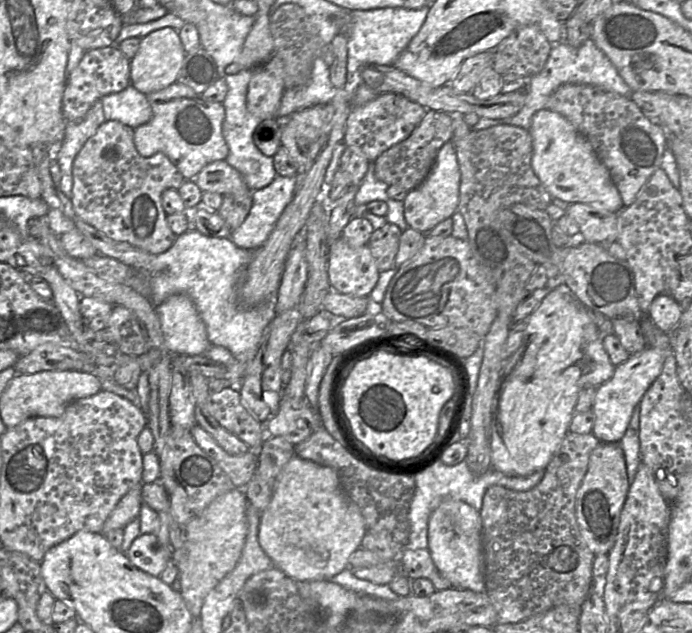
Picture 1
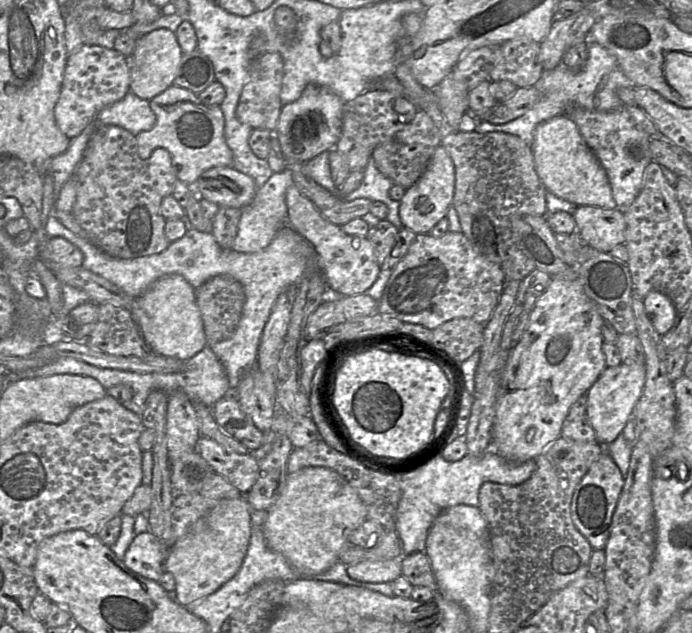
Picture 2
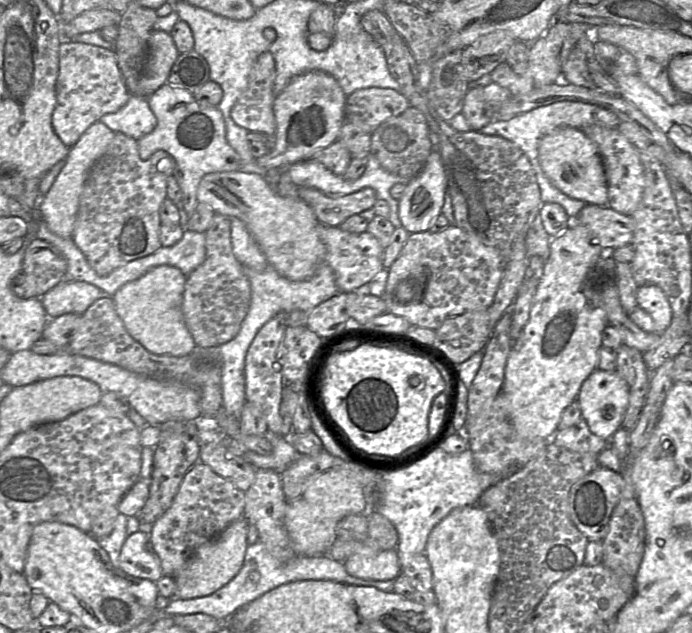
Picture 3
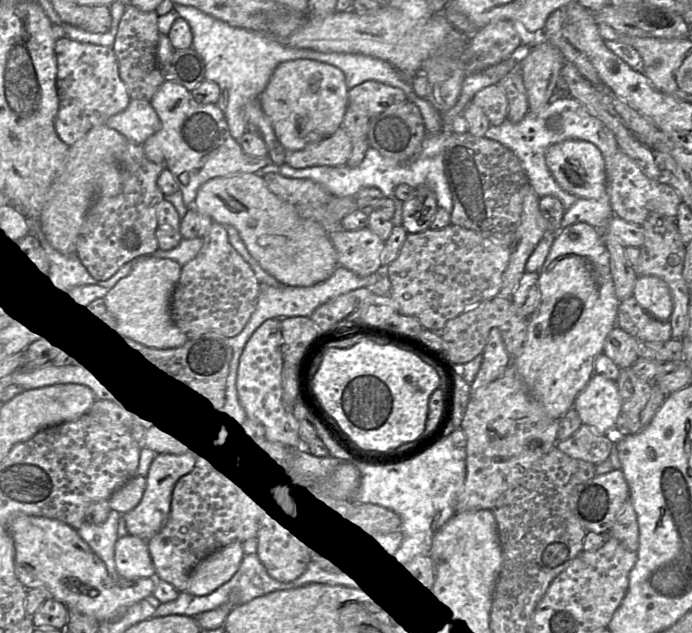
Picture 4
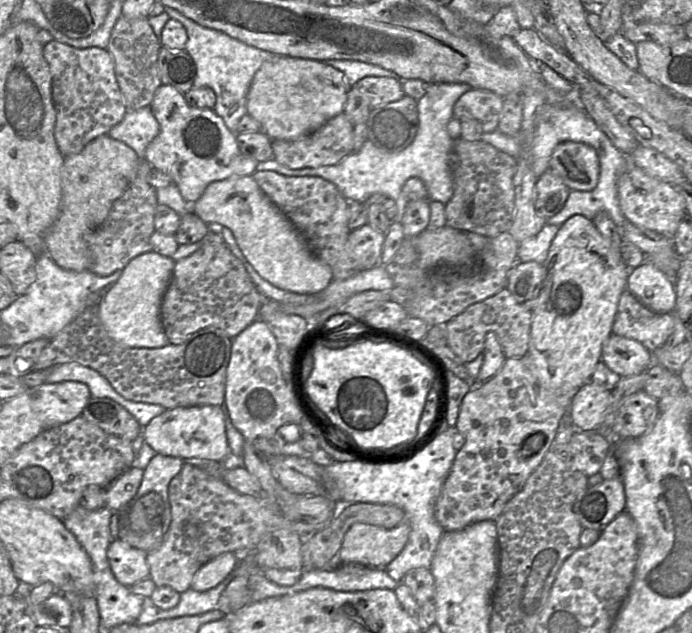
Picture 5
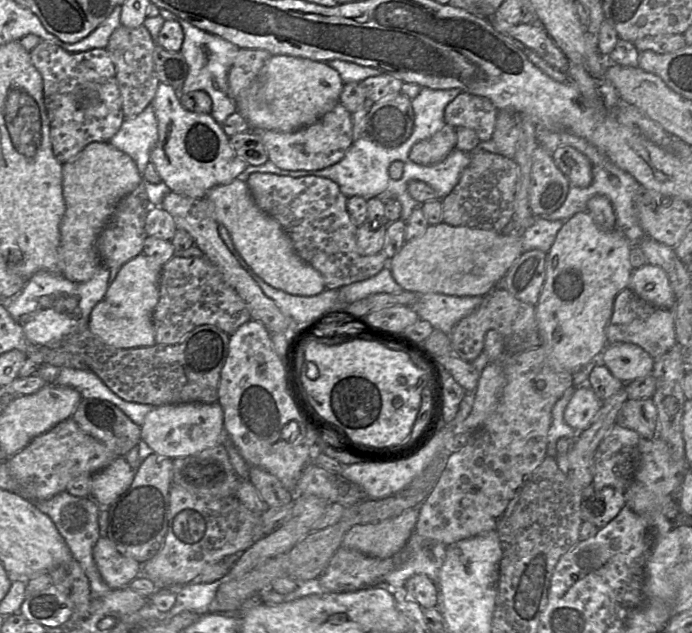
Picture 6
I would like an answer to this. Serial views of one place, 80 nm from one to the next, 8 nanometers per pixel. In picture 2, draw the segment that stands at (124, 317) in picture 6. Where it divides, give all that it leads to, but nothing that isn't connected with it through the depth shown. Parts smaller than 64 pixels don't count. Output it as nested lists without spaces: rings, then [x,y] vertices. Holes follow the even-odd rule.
[[[169,274],[151,283],[141,295],[132,300],[131,314],[151,351],[186,360],[206,346],[203,322],[194,291],[183,276]]]

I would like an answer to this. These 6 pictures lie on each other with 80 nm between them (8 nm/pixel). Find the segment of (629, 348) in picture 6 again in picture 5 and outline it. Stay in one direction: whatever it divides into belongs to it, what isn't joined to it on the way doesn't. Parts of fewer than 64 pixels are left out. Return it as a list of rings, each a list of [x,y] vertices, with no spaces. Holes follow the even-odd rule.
[[[615,334],[604,343],[601,360],[621,377],[646,372],[652,365],[651,352],[643,344]]]

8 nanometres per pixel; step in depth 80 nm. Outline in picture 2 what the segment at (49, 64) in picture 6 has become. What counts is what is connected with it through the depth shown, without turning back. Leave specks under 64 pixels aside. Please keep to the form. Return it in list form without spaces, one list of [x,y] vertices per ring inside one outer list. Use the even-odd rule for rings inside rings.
[[[83,45],[67,57],[61,92],[54,109],[56,124],[69,139],[75,138],[105,107],[121,100],[129,91],[129,59],[113,48]]]

